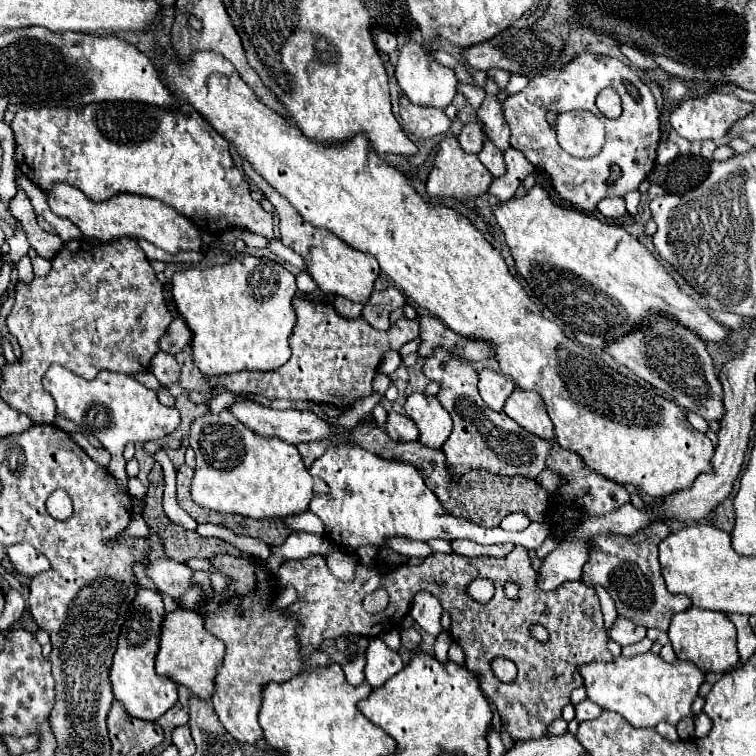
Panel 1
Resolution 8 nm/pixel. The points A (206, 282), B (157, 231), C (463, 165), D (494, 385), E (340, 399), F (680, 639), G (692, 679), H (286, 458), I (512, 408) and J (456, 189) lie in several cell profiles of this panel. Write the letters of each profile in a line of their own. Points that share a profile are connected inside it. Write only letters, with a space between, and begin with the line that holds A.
A
B
C J
D
E
F
G
H
I

